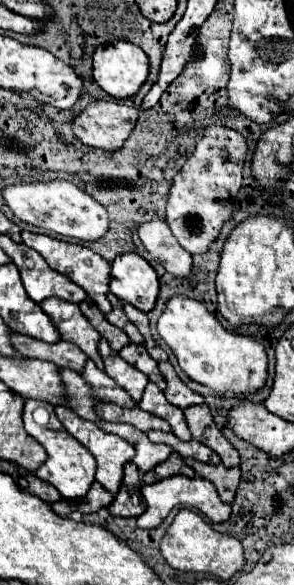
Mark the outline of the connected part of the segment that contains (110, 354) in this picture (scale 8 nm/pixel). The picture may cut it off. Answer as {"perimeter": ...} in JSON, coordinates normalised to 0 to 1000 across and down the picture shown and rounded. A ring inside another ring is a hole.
{"perimeter":[[[357,578],[337,581],[337,605],[344,605],[350,619],[357,619],[357,636],[364,636],[418,667],[432,667],[432,674],[439,674],[459,687],[473,687],[480,677],[486,677],[486,663],[493,663],[500,653],[507,653],[507,650],[493,646],[493,639],[480,639],[466,629],[439,626],[398,602],[384,602],[384,598],[371,595],[371,588],[357,585]]]}

